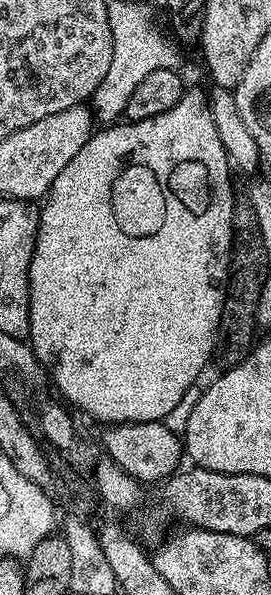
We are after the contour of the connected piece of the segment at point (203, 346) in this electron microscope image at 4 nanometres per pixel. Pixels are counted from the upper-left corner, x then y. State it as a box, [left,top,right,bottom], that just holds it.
[28,89,236,425]

